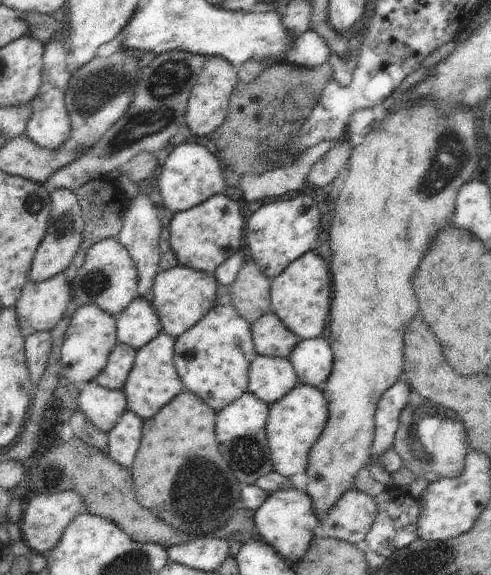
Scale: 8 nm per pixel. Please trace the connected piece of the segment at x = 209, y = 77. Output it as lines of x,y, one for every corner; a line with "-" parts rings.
210,56
204,63
198,75
195,87
192,89
190,100
187,104
185,131
198,137
209,137
226,119
229,109
229,100
239,83
237,68
228,59
221,56

